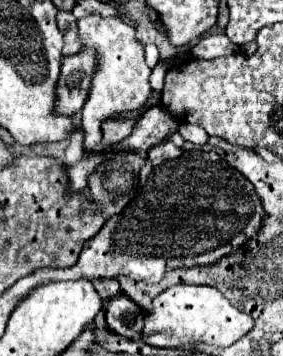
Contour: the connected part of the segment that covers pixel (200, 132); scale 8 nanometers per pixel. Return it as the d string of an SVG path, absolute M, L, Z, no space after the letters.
M180 124L180 134L186 142L192 142L192 144L206 144L208 142L206 130L198 124Z

